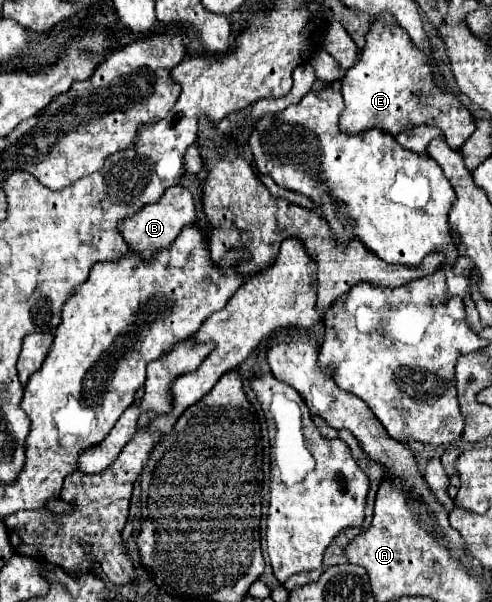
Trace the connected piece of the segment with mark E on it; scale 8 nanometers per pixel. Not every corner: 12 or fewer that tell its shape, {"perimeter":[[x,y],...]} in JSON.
{"perimeter":[[372,23],[342,79],[340,129],[476,129],[400,27]]}

